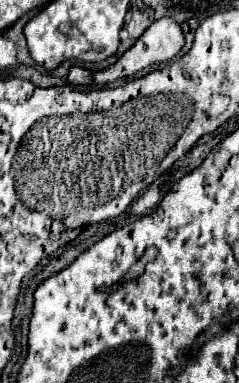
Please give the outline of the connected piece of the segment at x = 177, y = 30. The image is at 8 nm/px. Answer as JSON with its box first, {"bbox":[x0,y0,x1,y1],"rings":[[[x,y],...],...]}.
{"bbox":[69,18,185,86],"rings":[[[161,18],[161,20],[153,22],[145,30],[145,34],[113,66],[109,66],[107,70],[101,70],[101,72],[87,72],[87,68],[73,66],[69,70],[69,82],[71,84],[99,84],[99,86],[103,86],[103,84],[109,84],[113,80],[127,78],[127,76],[131,76],[131,74],[135,74],[135,72],[139,72],[139,70],[143,70],[143,68],[147,68],[151,64],[157,64],[157,62],[163,62],[163,60],[169,62],[183,48],[183,44],[185,44],[185,36],[183,36],[181,26],[173,18]]]}

